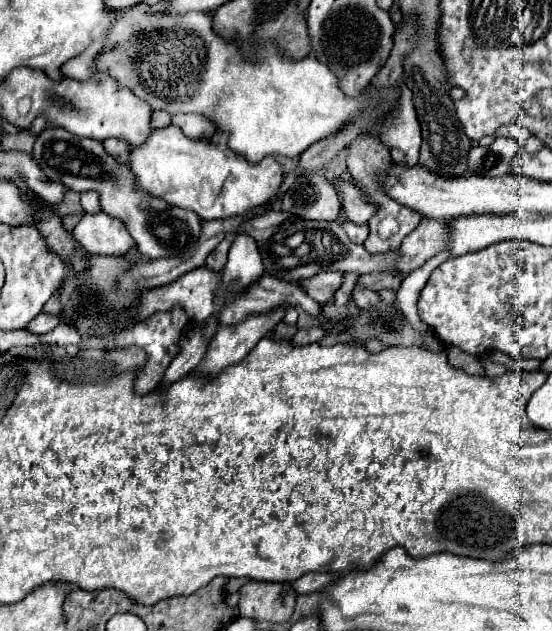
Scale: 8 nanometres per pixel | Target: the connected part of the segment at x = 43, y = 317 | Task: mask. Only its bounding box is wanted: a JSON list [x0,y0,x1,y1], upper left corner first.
[26,312,62,334]

